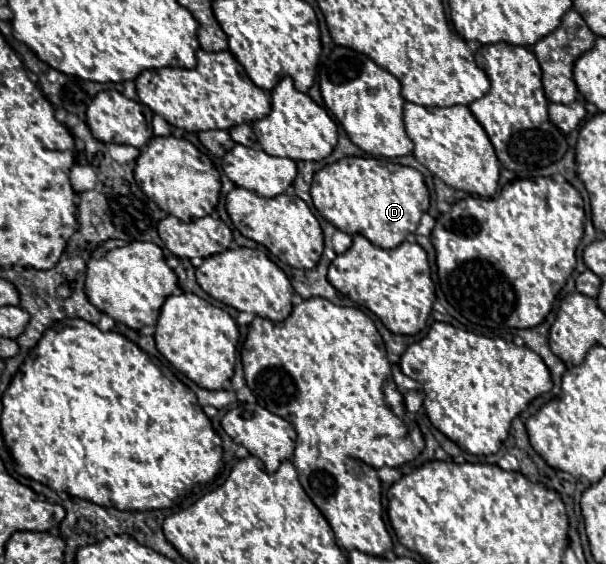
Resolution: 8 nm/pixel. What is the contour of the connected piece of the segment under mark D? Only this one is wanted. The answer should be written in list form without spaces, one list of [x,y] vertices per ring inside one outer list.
[[[345,156],[333,164],[321,168],[311,182],[311,198],[317,212],[327,218],[335,228],[343,230],[345,234],[361,234],[371,240],[375,246],[381,248],[395,248],[399,246],[407,234],[415,232],[419,218],[429,208],[429,192],[423,180],[423,174],[411,166],[395,164],[387,158],[359,158],[359,156]]]

